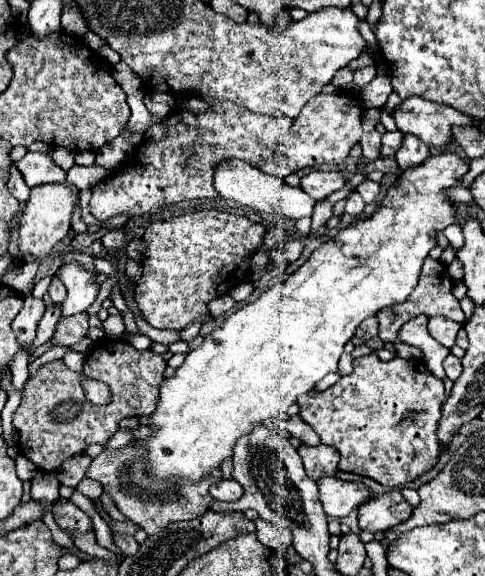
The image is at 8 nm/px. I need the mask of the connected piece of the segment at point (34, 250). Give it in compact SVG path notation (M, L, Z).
M63 182L63 184L43 184L31 190L31 198L25 206L25 212L19 222L19 250L25 260L39 260L51 252L51 248L67 236L71 230L71 216L79 198L79 188Z

